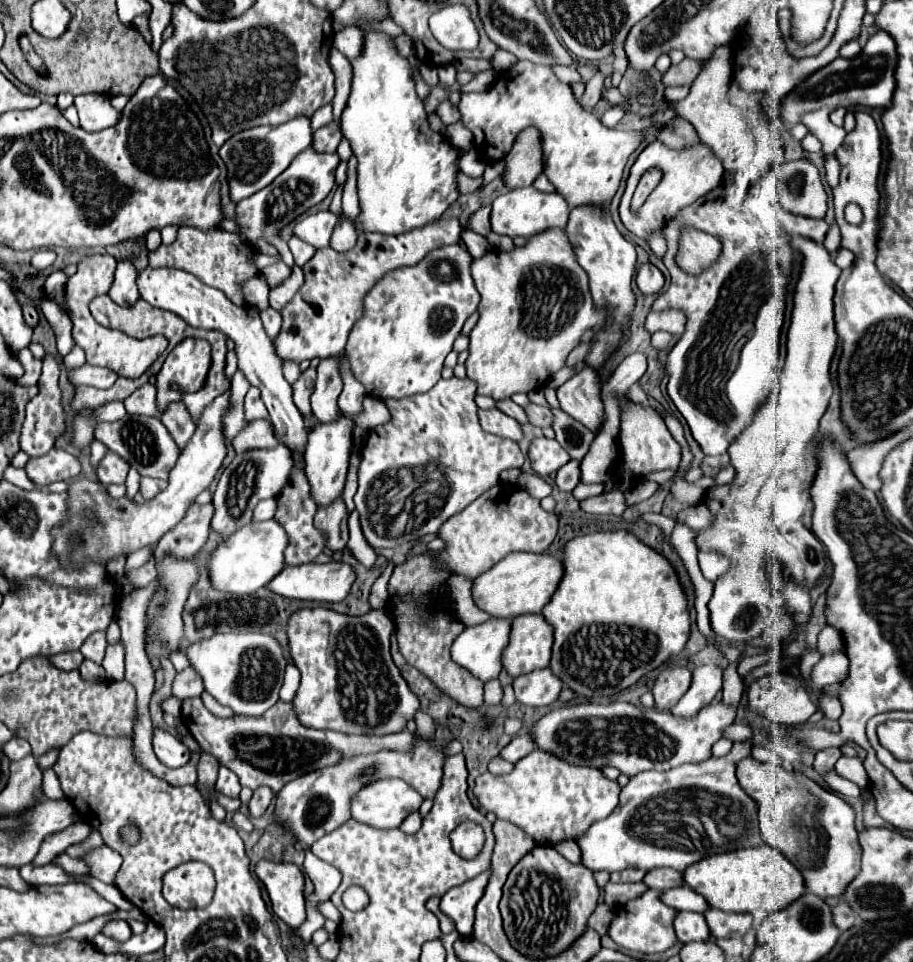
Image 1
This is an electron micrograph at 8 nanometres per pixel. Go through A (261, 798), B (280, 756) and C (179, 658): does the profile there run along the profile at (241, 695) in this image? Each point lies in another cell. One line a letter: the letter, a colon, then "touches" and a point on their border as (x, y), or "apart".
A: apart
B: touches (258, 715)
C: touches (187, 656)

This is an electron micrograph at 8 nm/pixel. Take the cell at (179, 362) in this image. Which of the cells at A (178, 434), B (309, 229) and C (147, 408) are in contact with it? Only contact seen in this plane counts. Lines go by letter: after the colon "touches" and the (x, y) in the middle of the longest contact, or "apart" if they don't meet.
A: touches (169, 404)
B: apart
C: touches (156, 398)

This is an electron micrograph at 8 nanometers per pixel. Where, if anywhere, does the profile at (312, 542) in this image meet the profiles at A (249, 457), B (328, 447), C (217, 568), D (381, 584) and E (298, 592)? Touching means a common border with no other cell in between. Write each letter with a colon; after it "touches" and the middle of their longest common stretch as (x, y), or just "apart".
A: touches (286, 478)
B: touches (309, 485)
C: touches (286, 536)
D: apart
E: touches (300, 563)

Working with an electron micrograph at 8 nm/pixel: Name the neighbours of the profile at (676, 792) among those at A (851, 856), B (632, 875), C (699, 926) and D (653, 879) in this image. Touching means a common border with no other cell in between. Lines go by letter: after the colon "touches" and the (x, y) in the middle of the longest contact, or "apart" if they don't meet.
A: touches (740, 785)
B: touches (629, 867)
C: apart
D: touches (667, 867)

